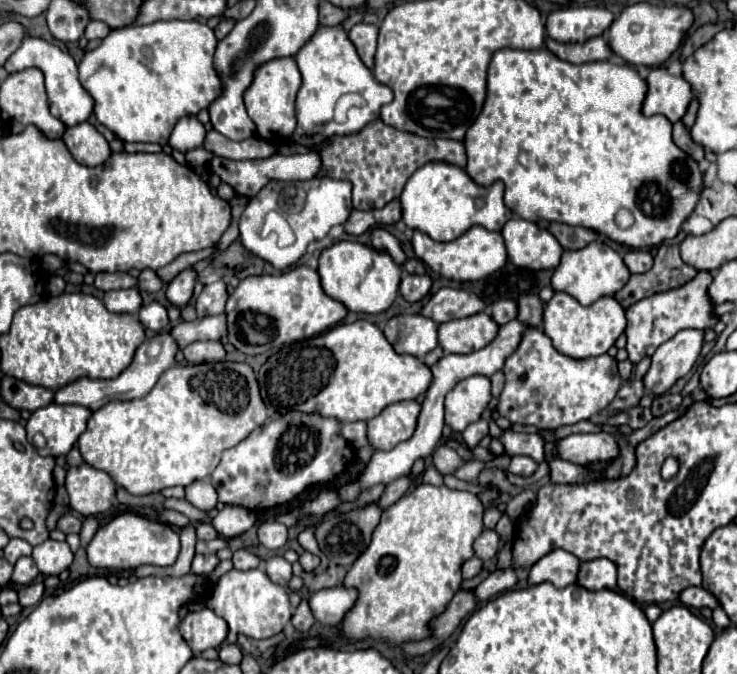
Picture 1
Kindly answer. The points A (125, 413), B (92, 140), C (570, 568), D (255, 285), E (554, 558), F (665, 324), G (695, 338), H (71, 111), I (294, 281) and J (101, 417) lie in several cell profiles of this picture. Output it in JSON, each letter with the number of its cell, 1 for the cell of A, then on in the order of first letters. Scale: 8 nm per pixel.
{"A":1,"B":2,"C":3,"D":4,"E":3,"F":5,"G":6,"H":7,"I":4,"J":1}

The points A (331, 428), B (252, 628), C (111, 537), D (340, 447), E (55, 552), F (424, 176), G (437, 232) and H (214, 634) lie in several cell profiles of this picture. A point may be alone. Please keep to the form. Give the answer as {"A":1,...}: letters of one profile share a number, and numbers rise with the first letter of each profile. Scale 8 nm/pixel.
{"A":1,"B":2,"C":3,"D":1,"E":4,"F":5,"G":5,"H":6}

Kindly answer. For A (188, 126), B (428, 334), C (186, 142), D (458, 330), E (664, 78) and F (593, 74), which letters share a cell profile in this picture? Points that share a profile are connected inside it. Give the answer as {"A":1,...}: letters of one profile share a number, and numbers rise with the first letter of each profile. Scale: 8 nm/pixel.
{"A":1,"B":2,"C":1,"D":3,"E":4,"F":5}

